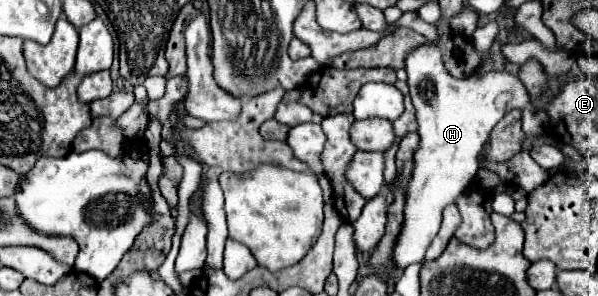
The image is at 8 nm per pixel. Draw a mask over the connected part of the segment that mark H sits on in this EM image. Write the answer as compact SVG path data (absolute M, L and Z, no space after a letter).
M439 38L411 50L405 58L405 70L409 76L407 84L411 100L417 110L421 142L415 154L415 170L407 186L403 230L393 250L393 260L399 270L423 260L431 238L439 232L443 208L463 194L463 190L475 180L479 170L477 156L487 142L491 128L507 114L509 106L521 108L522 129L526 135L522 151L530 152L532 140L544 131L549 122L545 110L531 104L527 88L517 76L507 72L487 72L461 80L453 78L443 64Z

